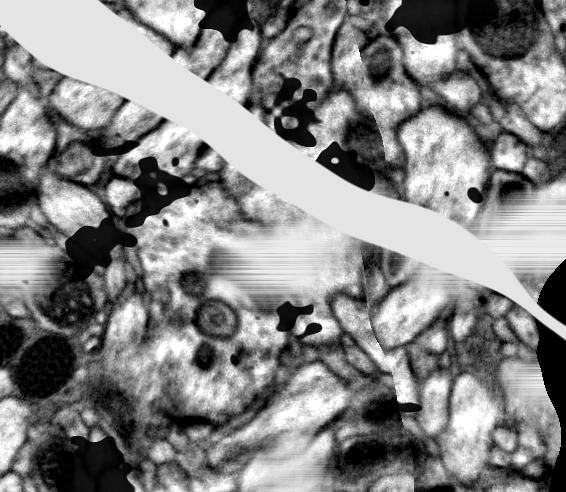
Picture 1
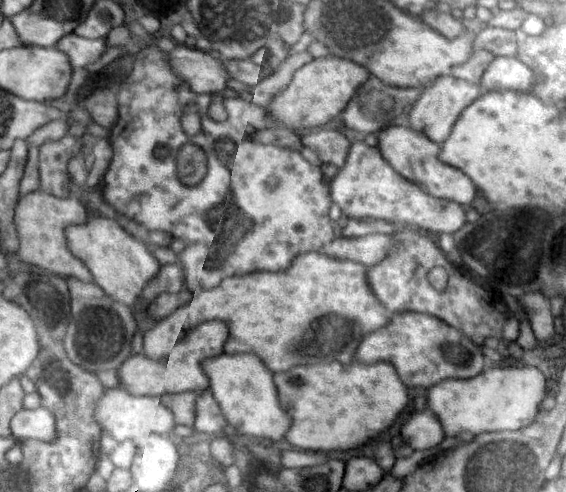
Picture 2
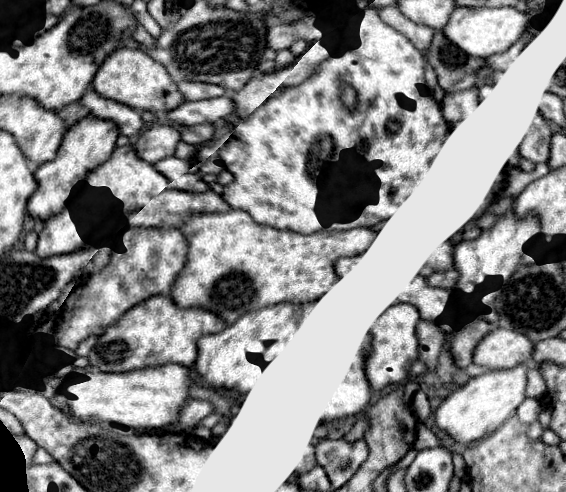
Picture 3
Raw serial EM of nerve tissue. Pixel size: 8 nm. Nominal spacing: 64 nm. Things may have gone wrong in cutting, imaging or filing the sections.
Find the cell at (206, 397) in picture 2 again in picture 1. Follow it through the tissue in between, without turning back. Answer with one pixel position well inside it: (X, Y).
(435, 336)

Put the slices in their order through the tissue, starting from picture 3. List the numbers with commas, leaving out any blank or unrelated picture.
3, 2, 1

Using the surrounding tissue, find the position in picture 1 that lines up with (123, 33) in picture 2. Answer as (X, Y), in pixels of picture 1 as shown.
(85, 403)

